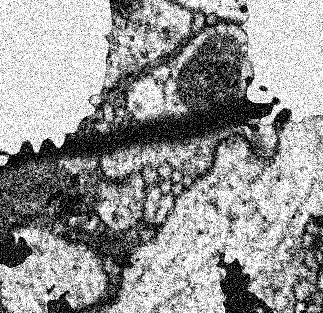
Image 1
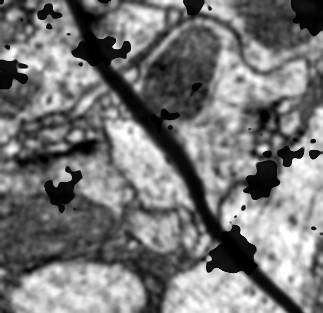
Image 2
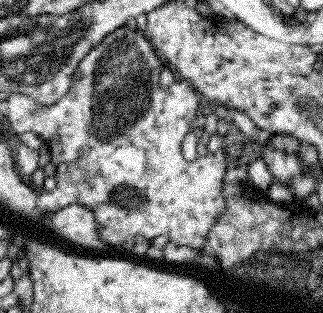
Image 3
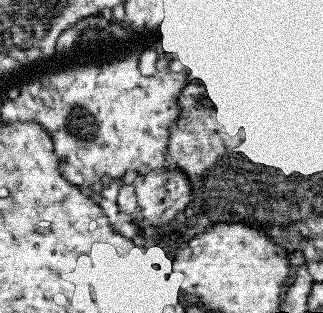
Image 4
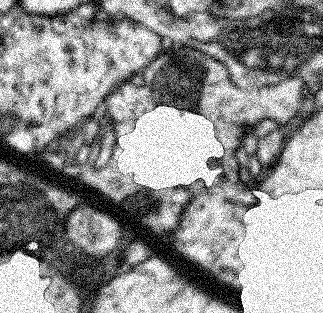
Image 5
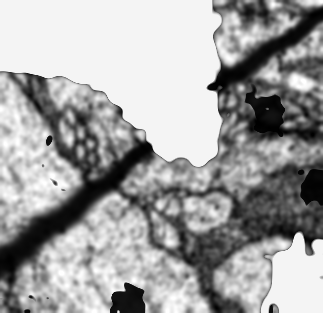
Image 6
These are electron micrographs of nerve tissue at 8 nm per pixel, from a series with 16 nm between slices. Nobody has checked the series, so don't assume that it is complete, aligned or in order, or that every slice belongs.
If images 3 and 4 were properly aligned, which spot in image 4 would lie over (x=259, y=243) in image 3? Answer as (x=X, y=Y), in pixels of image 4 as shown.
(x=222, y=147)

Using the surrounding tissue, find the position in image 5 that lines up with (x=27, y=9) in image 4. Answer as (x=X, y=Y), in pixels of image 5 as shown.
(x=269, y=38)

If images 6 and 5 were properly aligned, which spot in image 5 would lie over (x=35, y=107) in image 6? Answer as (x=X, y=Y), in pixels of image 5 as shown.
(x=310, y=118)

